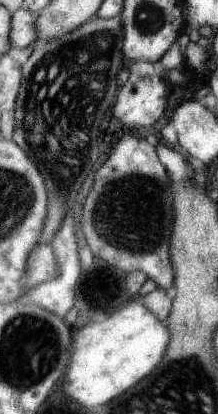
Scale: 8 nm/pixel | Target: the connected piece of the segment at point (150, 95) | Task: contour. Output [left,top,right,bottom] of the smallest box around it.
[111,60,168,127]

